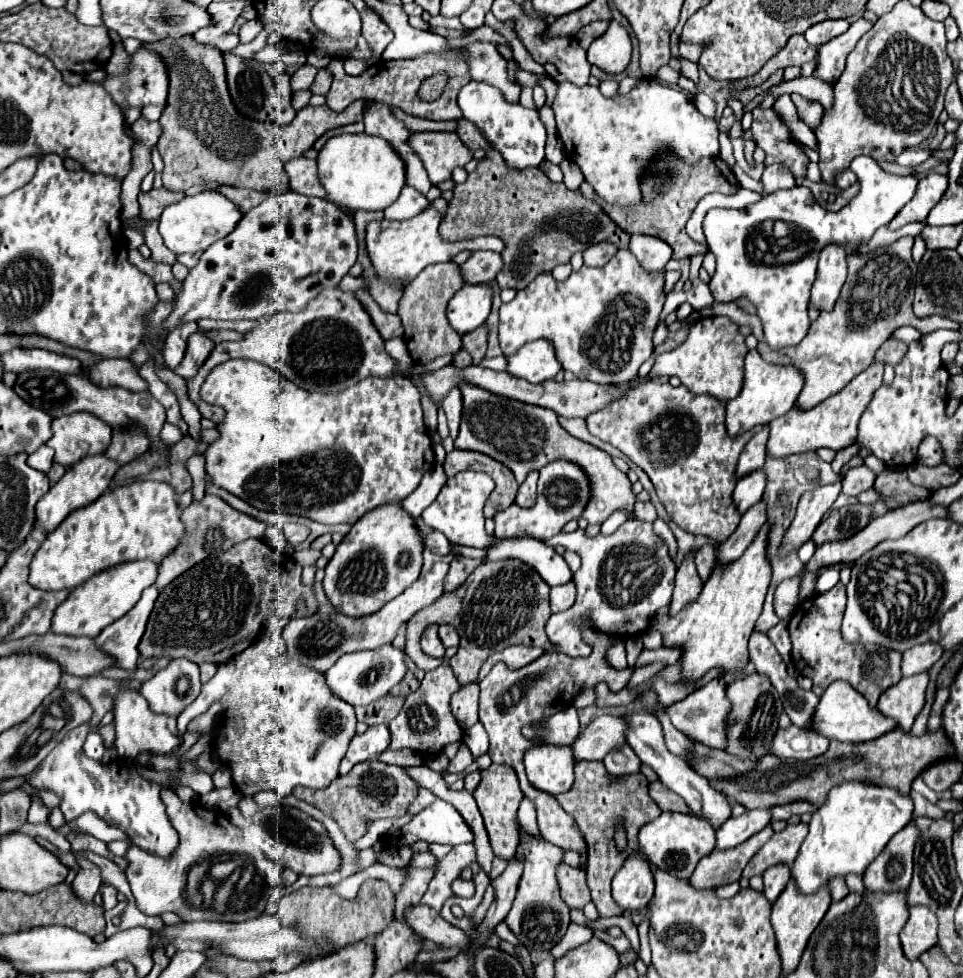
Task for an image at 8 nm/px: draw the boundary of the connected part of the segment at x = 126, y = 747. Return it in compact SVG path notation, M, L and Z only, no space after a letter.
M122 690L116 696L112 710L114 710L114 726L116 726L114 746L120 758L136 760L144 752L148 752L150 756L168 756L182 744L182 738L176 728L176 720L148 712L148 704L144 704L144 698L136 690Z

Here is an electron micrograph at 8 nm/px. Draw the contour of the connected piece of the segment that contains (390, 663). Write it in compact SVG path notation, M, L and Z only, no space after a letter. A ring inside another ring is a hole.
M394 646L376 650L376 652L364 650L364 654L346 654L324 674L326 684L336 698L352 706L368 706L370 702L388 694L388 690L404 678L408 670L404 664L404 658L406 658L404 650L396 650Z

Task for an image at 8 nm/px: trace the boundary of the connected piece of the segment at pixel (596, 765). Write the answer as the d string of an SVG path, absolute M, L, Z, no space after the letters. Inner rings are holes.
M580 762L574 766L574 786L566 792L556 796L558 804L576 820L580 826L586 844L588 844L588 862L586 862L586 876L588 876L588 888L592 894L592 902L598 908L598 914L602 918L610 916L620 916L624 914L622 908L612 900L610 894L610 882L614 874L620 870L624 860L632 854L638 852L638 830L658 818L662 810L654 800L648 796L648 780L644 774L630 774L630 776L612 776L606 772L604 764L600 762ZM622 822L626 832L628 832L628 848L618 854L616 842L614 842L614 826Z

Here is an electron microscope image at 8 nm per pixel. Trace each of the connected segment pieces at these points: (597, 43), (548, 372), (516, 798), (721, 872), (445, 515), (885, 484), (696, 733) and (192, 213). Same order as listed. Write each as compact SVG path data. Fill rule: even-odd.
M612 20L606 34L596 38L588 48L588 62L608 74L620 74L628 68L632 58L632 42L628 32Z
M546 340L528 342L516 354L506 356L506 372L532 384L550 380L560 370L560 362L556 360L556 354L552 354L552 344Z
M492 764L490 768L482 770L480 776L482 776L482 780L480 780L478 788L474 790L474 800L478 804L482 818L484 818L484 826L488 830L494 854L508 862L516 854L516 848L518 848L518 842L520 842L516 812L518 812L518 806L520 806L520 800L522 800L522 790L518 786L516 772L512 772L512 768L508 768L508 766Z
M764 828L764 832L758 832L756 836L752 836L752 840L746 840L736 848L714 850L712 856L700 860L694 874L688 878L688 884L696 890L716 890L718 886L736 882L742 876L748 860L762 848L764 842L770 840L772 834L772 828Z
M474 470L460 472L452 478L448 478L448 482L442 488L442 492L438 494L438 498L422 512L422 518L428 526L432 526L434 530L440 530L452 544L472 546L472 548L480 548L480 550L490 548L498 542L498 538L486 534L483 508L492 490L494 490L494 482L488 478L488 474L474 472Z
M886 468L876 478L874 490L878 494L878 500L882 500L890 510L912 504L912 502L930 500L930 496L932 496L930 490L914 486L908 480L906 470L902 470L902 468Z
M716 678L712 682L708 682L700 692L694 692L692 696L688 696L686 700L672 704L672 708L668 708L668 716L672 718L672 724L686 734L690 740L694 740L696 744L708 746L708 748L716 748L716 750L724 750L728 740L726 740L726 722L728 722L728 714L732 710L732 704L726 696L726 680L724 678Z
M202 192L196 196L186 196L184 200L168 206L160 218L160 234L164 238L164 244L174 254L194 254L204 252L216 240L228 236L236 228L240 218L240 208L234 202L226 200L226 196L222 196L220 192Z

